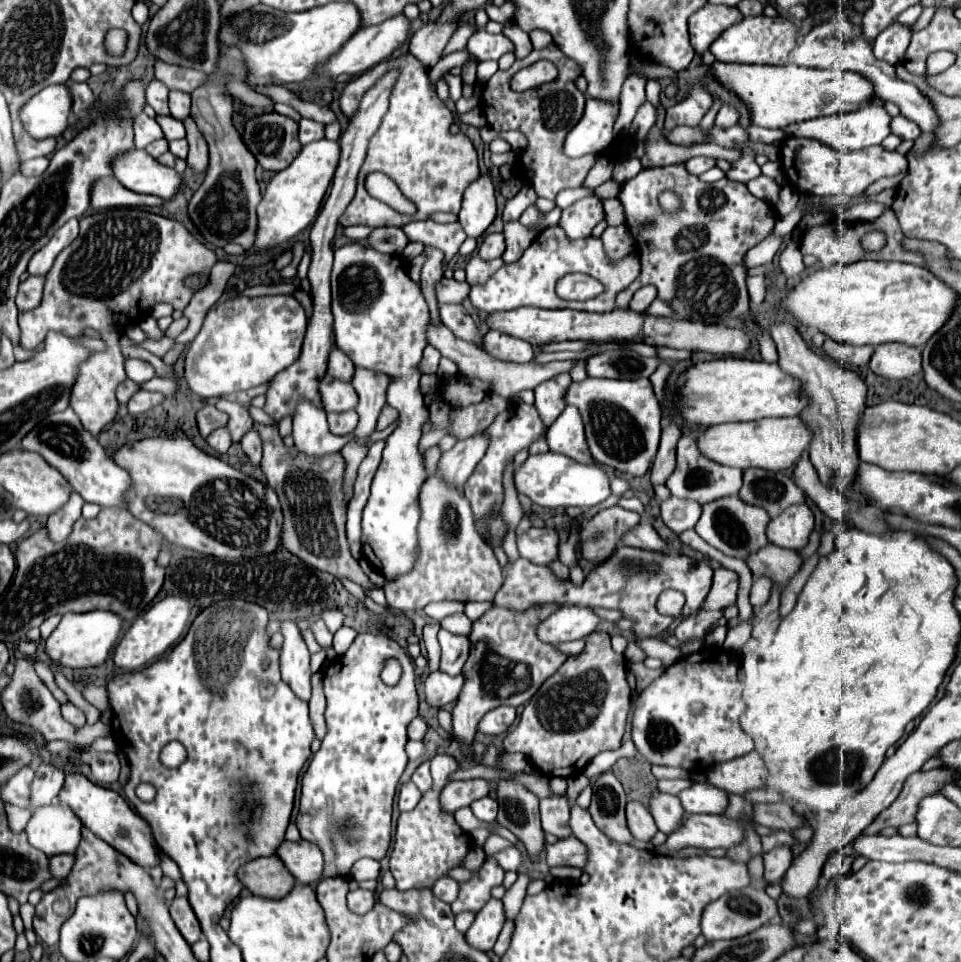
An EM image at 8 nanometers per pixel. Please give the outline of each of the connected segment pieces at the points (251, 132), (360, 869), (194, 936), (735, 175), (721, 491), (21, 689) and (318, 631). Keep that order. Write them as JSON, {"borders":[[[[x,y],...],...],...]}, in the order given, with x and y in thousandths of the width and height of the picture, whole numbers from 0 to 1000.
{"borders":[[[[288,116],[257,125],[253,148],[263,158],[267,168],[280,179],[299,175],[313,158],[313,148],[309,146],[309,127]]],[[[384,892],[374,894],[374,896],[365,902],[365,906],[363,906],[363,911],[369,913],[371,917],[376,917],[376,915],[392,915],[394,909],[396,909],[396,900],[394,900],[394,896],[384,894]]],[[[184,931],[178,942],[176,942],[176,948],[178,948],[178,954],[182,958],[182,963],[186,965],[188,973],[197,979],[197,981],[203,981],[207,975],[209,975],[209,963],[207,963],[207,956],[197,940],[195,933],[190,931]]],[[[773,156],[773,164],[763,168],[763,175],[757,179],[759,187],[773,189],[773,191],[777,191],[779,187],[784,187],[788,183],[792,183],[792,175],[786,168],[786,158],[784,156]]],[[[711,453],[704,462],[704,486],[694,499],[694,507],[698,509],[700,516],[713,518],[713,520],[723,520],[729,526],[738,524],[738,520],[748,520],[750,516],[765,516],[769,514],[773,503],[773,489],[750,484],[738,476],[734,476],[719,453]]],[[[24,682],[18,684],[16,688],[16,701],[11,711],[3,717],[1,721],[3,734],[7,744],[18,751],[18,753],[28,753],[39,757],[47,769],[72,769],[72,771],[80,771],[80,773],[95,773],[99,767],[111,766],[117,764],[116,755],[112,753],[97,753],[97,755],[88,755],[88,757],[78,757],[74,755],[66,744],[63,744],[63,736],[61,730],[55,726],[55,721],[51,719],[51,715],[43,709],[43,705],[36,701],[34,688],[26,686]]],[[[332,643],[326,649],[322,649],[320,652],[325,655],[331,668],[336,674],[342,674],[345,672],[347,659],[341,655],[335,643]]]]}

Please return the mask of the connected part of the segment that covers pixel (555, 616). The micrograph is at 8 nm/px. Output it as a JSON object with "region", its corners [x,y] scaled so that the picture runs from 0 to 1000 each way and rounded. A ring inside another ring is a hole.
{"region":[[[586,630],[582,636],[575,636],[563,649],[559,649],[557,657],[563,667],[592,667],[600,663],[609,663],[617,655],[621,655],[625,642],[617,638],[611,630]]]}

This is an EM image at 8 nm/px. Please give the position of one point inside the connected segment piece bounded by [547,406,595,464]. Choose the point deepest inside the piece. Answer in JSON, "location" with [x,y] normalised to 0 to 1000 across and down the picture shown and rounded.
{"location":[589,453]}

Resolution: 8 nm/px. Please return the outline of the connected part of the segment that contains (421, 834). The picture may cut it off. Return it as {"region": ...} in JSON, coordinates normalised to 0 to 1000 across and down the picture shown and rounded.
{"region":[[[455,784],[448,788],[448,807],[451,807],[451,819],[440,825],[434,840],[428,844],[419,844],[413,852],[413,865],[411,865],[411,879],[407,886],[405,902],[411,911],[415,925],[428,925],[428,923],[446,923],[457,915],[459,911],[465,911],[469,902],[478,902],[488,886],[490,869],[478,861],[471,848],[465,844],[459,844],[457,827],[459,819],[467,813],[467,807],[478,800],[478,792],[467,784]]]}

